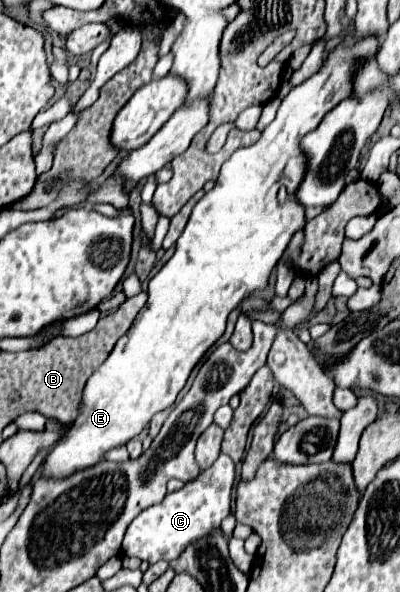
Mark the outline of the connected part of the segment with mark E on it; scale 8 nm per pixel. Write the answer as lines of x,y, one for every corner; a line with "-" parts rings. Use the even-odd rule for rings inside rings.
360,39
354,49
336,47
330,51
316,75
288,91
288,95
282,99
276,119
262,131
262,137
250,147
236,149
222,165
214,187
194,205
190,221
176,241
174,255
148,283
146,305
136,315
128,333
118,339
108,359
88,379
78,417
72,425
68,425
58,443
44,457
42,477
66,479
76,471
90,469
92,465
104,461
104,455
110,449
122,447
132,437
142,433
156,413
174,405
196,363
222,337
228,313
240,305
244,295
248,297
266,289
272,269
288,247
292,233
304,227
304,209
292,197
284,205
280,205
276,199
280,185
286,185
290,193
294,193
300,185
304,175
304,153
300,151
300,139
310,133
342,99
352,95
352,71
356,69
352,63
356,63
356,57
364,59
374,55
378,45
380,43
374,39

